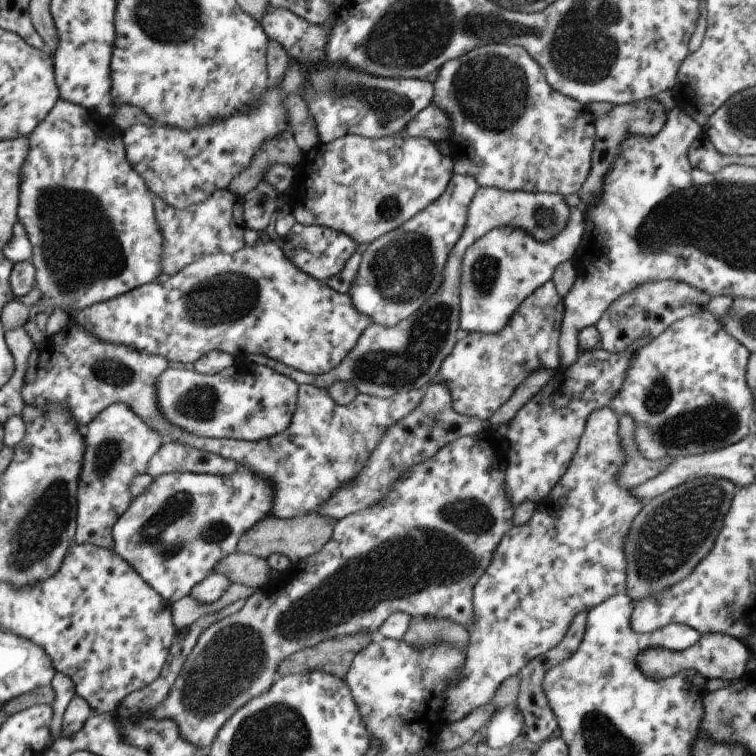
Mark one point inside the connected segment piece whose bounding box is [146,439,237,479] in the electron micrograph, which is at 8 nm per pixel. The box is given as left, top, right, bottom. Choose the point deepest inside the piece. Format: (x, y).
(173, 456)

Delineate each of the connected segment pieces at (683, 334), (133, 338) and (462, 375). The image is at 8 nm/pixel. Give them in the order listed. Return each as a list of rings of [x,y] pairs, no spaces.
[[[704,308],[695,315],[673,322],[637,352],[622,390],[612,399],[610,408],[618,415],[626,411],[634,417],[635,441],[648,460],[663,456],[674,459],[696,456],[736,444],[752,432],[755,424],[753,394],[746,382],[750,355],[749,350],[729,335],[719,320]]]
[[[267,240],[256,243],[254,247],[245,245],[232,254],[218,253],[217,255],[206,255],[197,261],[191,262],[175,275],[168,277],[162,282],[158,280],[152,281],[130,292],[125,292],[122,296],[107,300],[103,303],[93,304],[91,307],[86,307],[82,310],[74,311],[73,313],[68,313],[68,316],[70,316],[71,322],[82,325],[103,341],[125,344],[132,348],[136,347],[141,351],[149,352],[149,354],[152,353],[163,356],[168,362],[178,362],[178,364],[184,364],[184,362],[188,364],[188,362],[190,362],[190,364],[192,364],[210,351],[225,352],[231,354],[233,357],[238,356],[238,354],[264,354],[264,356],[273,358],[292,368],[304,371],[305,373],[311,372],[312,374],[324,374],[331,371],[335,366],[339,366],[344,356],[355,347],[362,331],[365,331],[373,324],[369,317],[361,315],[355,309],[355,305],[348,293],[336,292],[324,281],[316,280],[309,274],[302,272],[290,262],[290,259],[283,253],[283,250],[276,242],[268,242]]]
[[[550,280],[520,303],[500,332],[496,334],[462,333],[439,370],[441,382],[449,388],[452,408],[461,415],[486,421],[511,398],[514,391],[530,375],[539,371],[556,371],[561,366],[559,336],[563,316],[563,298],[557,293],[554,283]]]

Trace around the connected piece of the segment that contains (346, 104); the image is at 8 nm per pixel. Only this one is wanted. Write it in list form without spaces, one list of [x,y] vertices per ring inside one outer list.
[[[268,5],[260,20],[257,20],[270,42],[278,43],[291,59],[298,65],[307,67],[305,74],[304,99],[308,112],[316,124],[319,142],[328,144],[344,135],[360,135],[361,137],[379,139],[382,137],[405,133],[408,123],[433,102],[434,87],[427,79],[411,79],[398,77],[379,77],[363,70],[349,67],[348,64],[329,63],[326,58],[327,40],[336,15],[330,15],[322,24],[314,24],[305,18],[296,16],[283,8]]]

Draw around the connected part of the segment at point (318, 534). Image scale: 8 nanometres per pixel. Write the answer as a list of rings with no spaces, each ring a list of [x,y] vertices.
[[[318,513],[298,515],[291,519],[280,517],[266,517],[256,523],[248,532],[245,532],[238,541],[237,552],[246,553],[268,560],[270,555],[287,556],[292,563],[297,563],[303,558],[315,555],[331,537],[334,521],[321,520]]]

